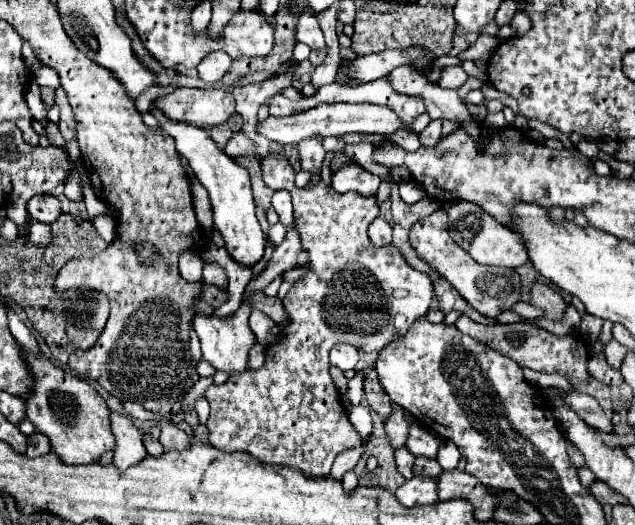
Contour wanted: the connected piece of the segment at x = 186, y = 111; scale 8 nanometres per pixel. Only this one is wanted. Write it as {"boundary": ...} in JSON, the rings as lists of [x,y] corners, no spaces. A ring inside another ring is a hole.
{"boundary":[[[177,87],[167,95],[155,97],[153,107],[163,107],[167,119],[211,127],[225,123],[235,113],[235,99],[225,89]]]}

